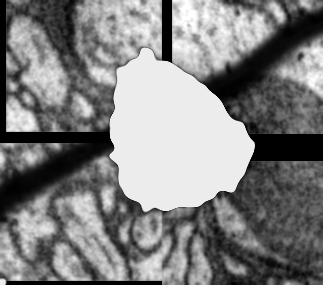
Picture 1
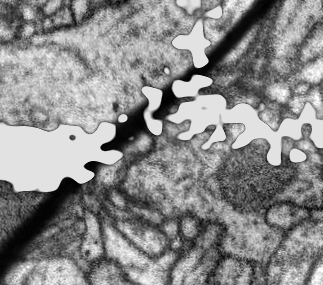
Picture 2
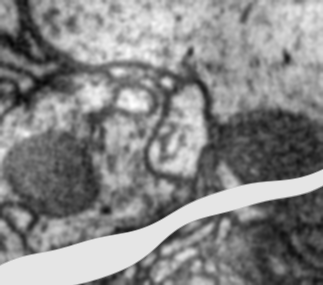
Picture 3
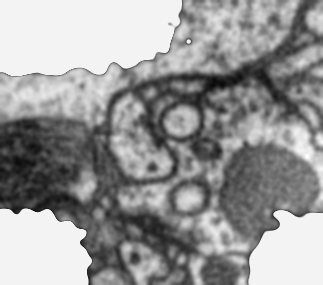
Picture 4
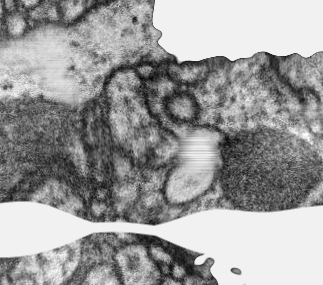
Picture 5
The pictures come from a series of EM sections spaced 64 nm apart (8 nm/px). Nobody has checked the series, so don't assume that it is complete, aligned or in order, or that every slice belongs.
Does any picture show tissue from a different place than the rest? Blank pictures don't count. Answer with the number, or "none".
none

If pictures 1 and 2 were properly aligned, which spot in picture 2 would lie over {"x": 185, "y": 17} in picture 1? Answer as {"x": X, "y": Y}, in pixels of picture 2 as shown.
{"x": 165, "y": 18}

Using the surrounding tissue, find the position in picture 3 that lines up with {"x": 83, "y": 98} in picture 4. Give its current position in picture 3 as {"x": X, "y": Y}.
{"x": 235, "y": 86}

